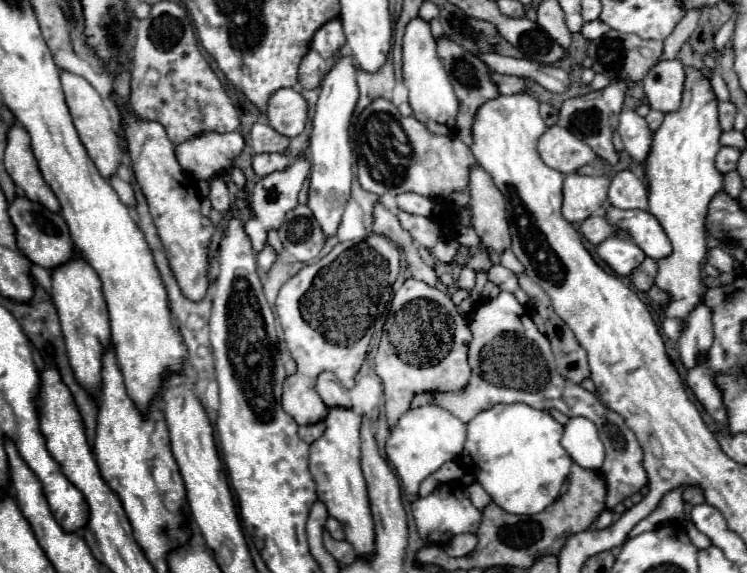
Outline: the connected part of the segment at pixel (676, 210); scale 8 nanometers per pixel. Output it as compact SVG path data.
M686 67L686 81L682 105L678 111L666 113L660 129L654 135L650 155L646 159L646 175L650 181L648 201L650 213L660 221L672 241L672 255L658 261L656 285L670 295L666 317L682 317L700 301L704 287L700 279L700 263L706 257L706 231L704 219L710 199L722 189L722 175L714 167L714 157L720 149L718 101L712 91L710 79L696 67Z

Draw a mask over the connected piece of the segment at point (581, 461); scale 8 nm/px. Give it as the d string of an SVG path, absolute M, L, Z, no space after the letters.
M572 417L564 425L562 447L570 453L574 463L584 469L598 471L604 461L604 445L598 437L596 425L586 417Z

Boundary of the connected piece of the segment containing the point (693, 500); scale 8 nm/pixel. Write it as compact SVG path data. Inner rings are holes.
M686 487L684 493L682 493L682 499L690 505L698 505L698 503L704 501L704 493L702 493L700 487Z

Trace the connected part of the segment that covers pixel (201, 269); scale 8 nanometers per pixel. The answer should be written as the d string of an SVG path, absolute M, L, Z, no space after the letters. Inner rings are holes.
M118 107L118 115L124 127L124 139L128 143L128 155L132 159L136 183L146 197L150 215L166 249L170 269L180 285L182 295L190 301L202 301L208 291L208 251L214 235L214 225L200 213L200 197L184 175L174 155L176 145L170 143L166 129L160 123L138 119L134 113L128 113L122 107Z

